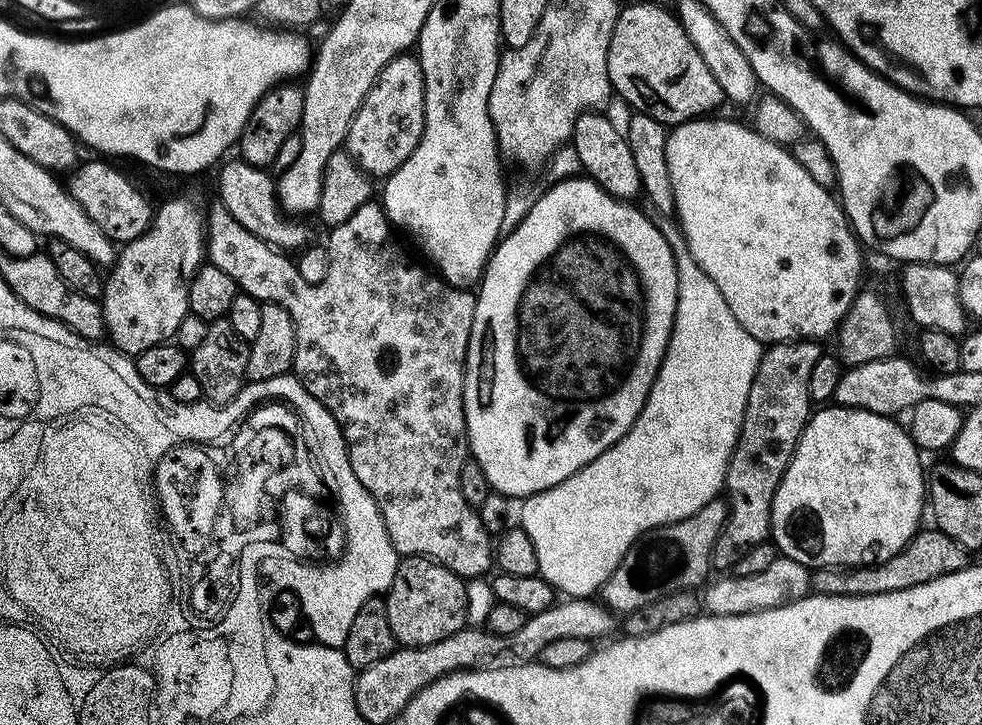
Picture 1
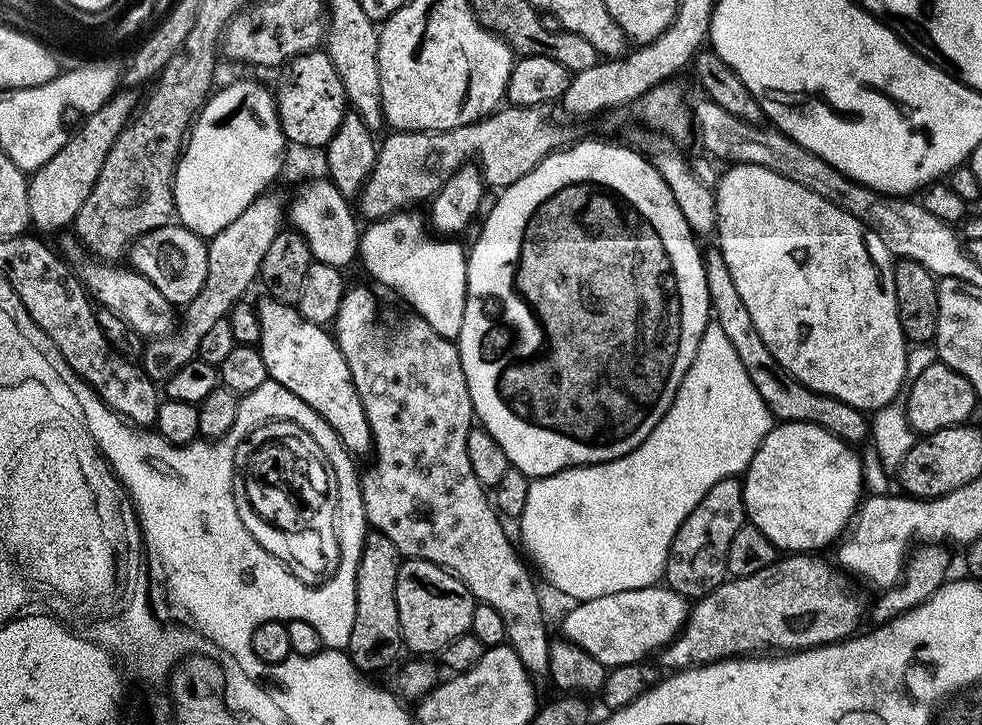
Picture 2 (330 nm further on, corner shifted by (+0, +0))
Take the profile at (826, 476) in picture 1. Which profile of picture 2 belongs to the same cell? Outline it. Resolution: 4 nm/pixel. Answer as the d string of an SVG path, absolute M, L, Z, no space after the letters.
M810 422L777 423L766 434L742 474L744 514L747 523L758 526L784 554L816 554L819 548L835 545L852 523L864 492L864 468L853 445L839 440L830 430Z

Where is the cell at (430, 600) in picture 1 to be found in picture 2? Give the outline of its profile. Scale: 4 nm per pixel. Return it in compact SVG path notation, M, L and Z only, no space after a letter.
M405 559L398 570L398 622L402 626L404 648L412 654L438 654L446 646L446 642L454 642L472 627L474 606L478 603L470 594L467 586L460 581L455 572L450 572L429 560Z

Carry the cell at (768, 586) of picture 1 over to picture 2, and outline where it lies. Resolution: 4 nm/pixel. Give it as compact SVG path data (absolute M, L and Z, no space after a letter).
M653 586L638 590L622 590L622 594L606 594L602 598L590 598L571 605L572 609L564 616L560 628L563 639L577 644L586 654L593 656L605 669L638 664L649 659L651 654L659 653L661 648L671 644L676 635L684 628L688 621L690 604L685 597L679 596L670 587Z

